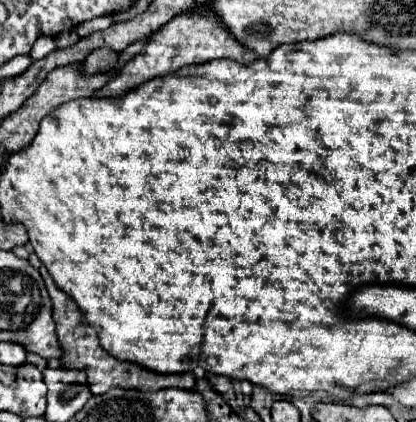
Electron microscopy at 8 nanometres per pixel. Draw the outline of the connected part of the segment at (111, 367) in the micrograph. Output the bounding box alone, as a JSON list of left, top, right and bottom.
[39,266,195,394]

